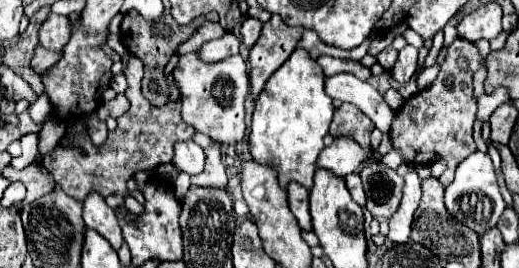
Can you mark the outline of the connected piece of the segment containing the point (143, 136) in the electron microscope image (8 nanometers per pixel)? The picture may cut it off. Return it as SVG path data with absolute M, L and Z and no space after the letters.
M129 55L129 63L125 67L128 88L125 95L130 102L130 108L125 115L117 119L117 129L109 133L107 141L97 149L89 135L81 135L79 147L59 145L51 155L45 155L41 165L53 175L57 185L73 199L85 201L91 191L97 191L101 197L109 197L113 193L127 197L127 181L137 171L153 169L161 163L169 163L173 159L173 143L191 139L193 127L189 127L181 119L181 103L169 103L163 107L151 105L141 95L141 75L143 63Z

